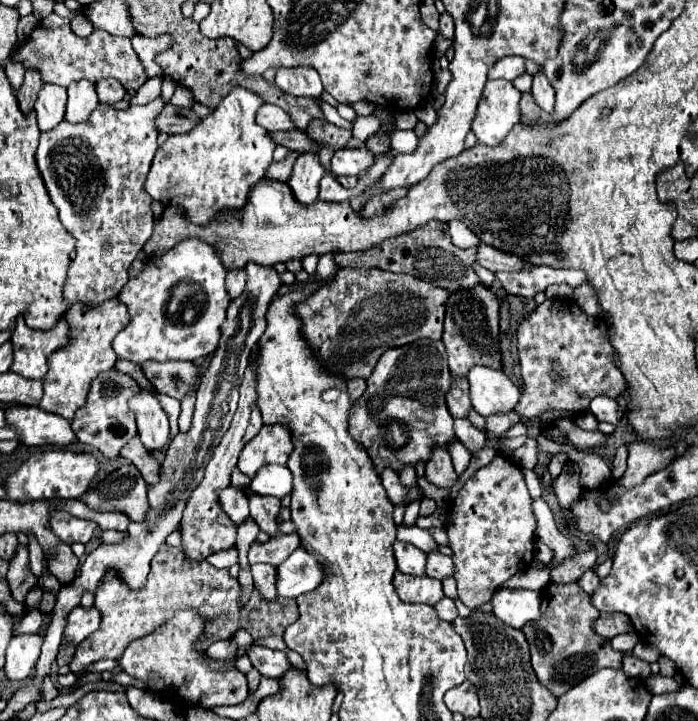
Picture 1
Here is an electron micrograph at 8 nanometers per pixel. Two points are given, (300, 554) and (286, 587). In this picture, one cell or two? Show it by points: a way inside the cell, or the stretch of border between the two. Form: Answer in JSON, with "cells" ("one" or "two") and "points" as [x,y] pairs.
{"cells":"one","points":[[286,572]]}

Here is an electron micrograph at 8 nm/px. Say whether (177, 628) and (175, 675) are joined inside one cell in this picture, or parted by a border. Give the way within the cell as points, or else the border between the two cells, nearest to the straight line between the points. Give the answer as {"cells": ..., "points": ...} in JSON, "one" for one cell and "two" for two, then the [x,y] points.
{"cells":"one","points":[[173,643],[167,663]]}

